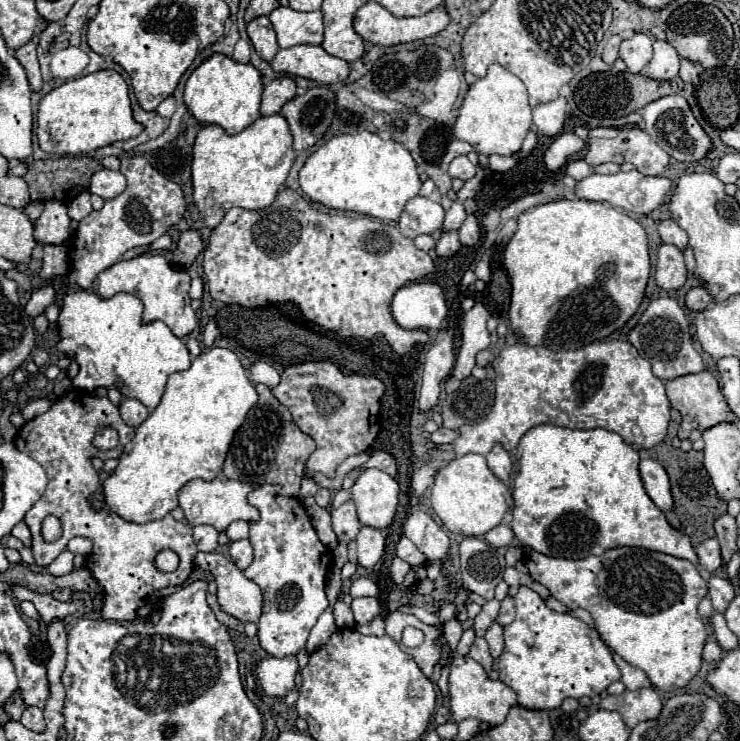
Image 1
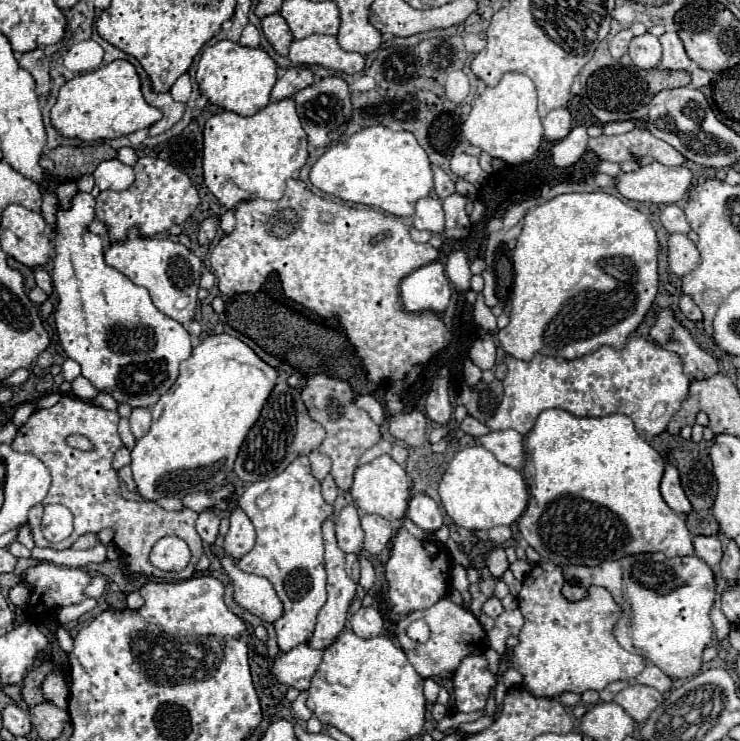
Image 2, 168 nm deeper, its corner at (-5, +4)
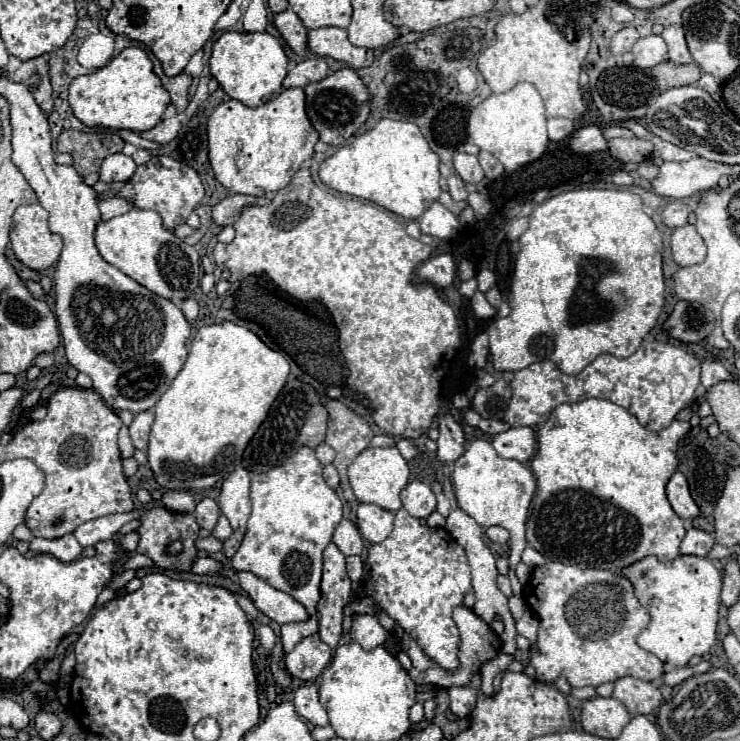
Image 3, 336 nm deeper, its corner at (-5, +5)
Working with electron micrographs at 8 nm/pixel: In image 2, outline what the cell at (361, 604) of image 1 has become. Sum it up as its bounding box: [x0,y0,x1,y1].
[350,606,384,638]

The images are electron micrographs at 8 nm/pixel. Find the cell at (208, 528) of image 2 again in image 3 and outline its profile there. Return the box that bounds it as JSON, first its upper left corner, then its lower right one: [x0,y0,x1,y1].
[194,497,220,531]

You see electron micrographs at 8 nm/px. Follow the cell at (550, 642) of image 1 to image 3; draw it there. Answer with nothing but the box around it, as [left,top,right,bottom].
[522,561,664,687]

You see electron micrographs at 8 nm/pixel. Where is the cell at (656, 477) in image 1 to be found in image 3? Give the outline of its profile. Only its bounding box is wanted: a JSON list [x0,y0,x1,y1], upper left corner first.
[666,471,698,519]

